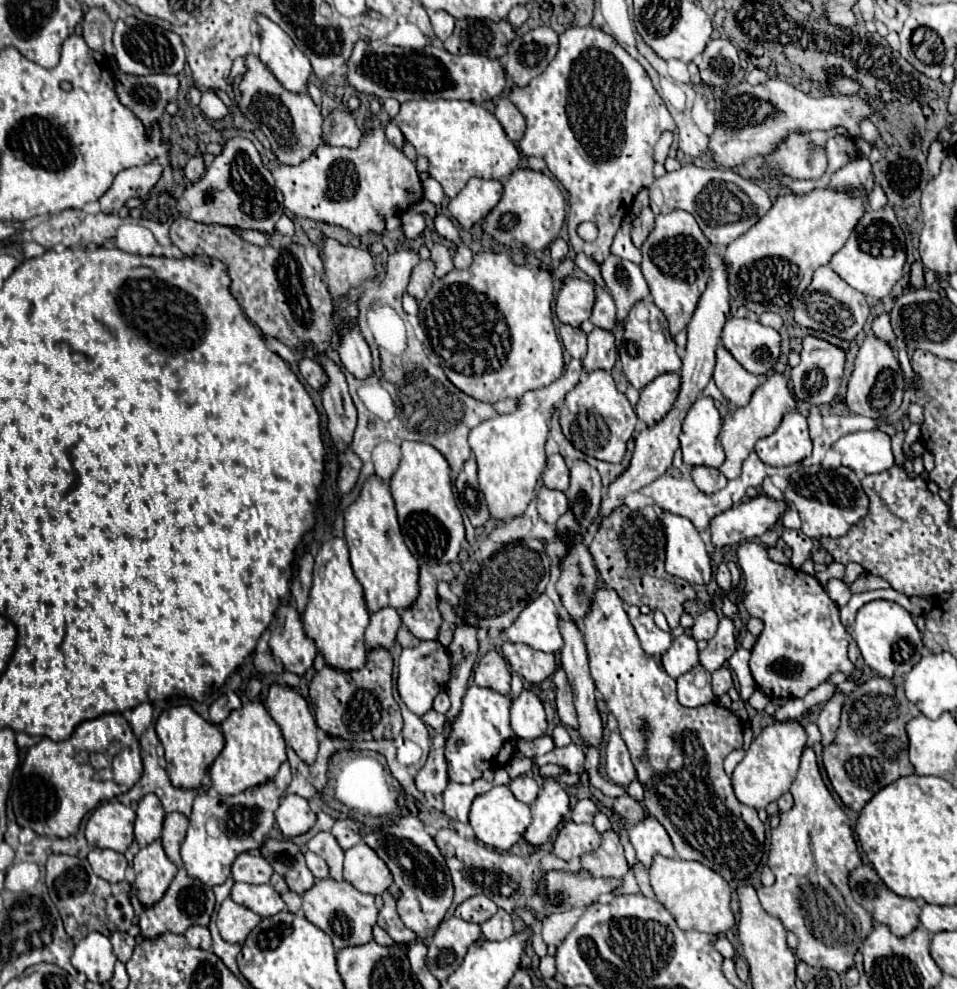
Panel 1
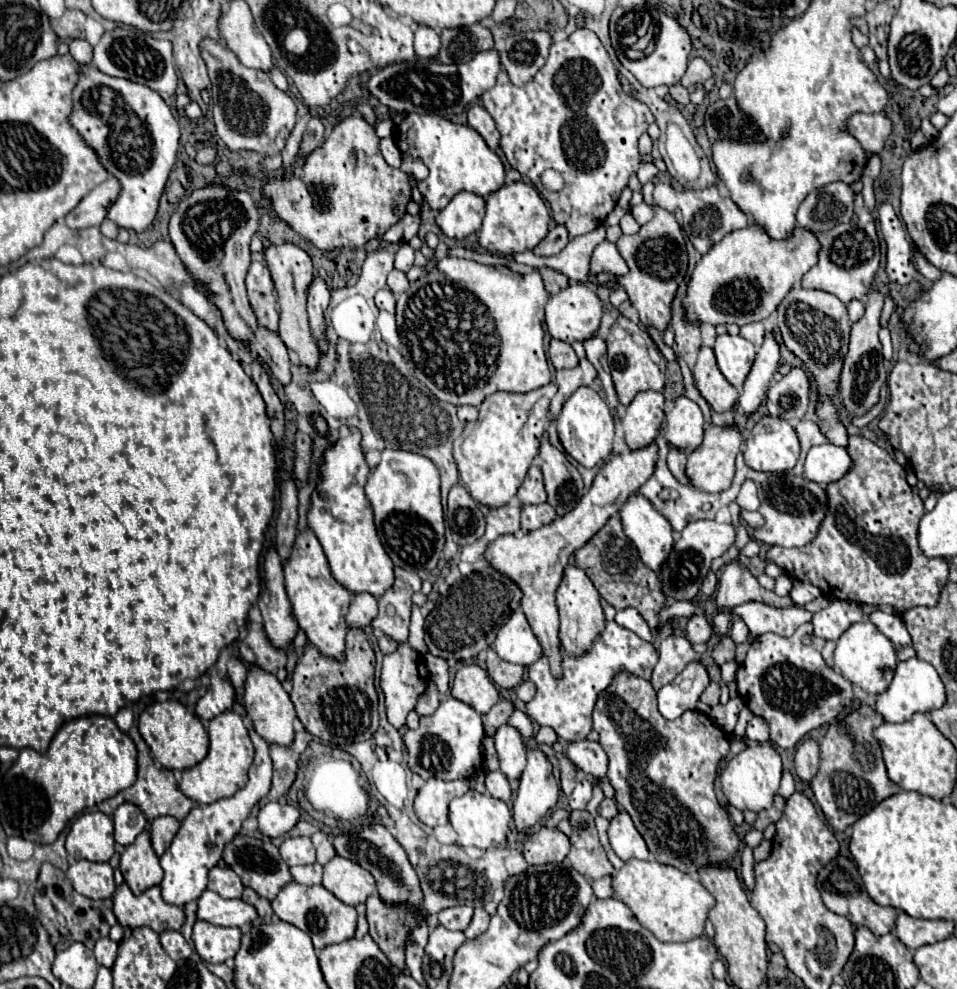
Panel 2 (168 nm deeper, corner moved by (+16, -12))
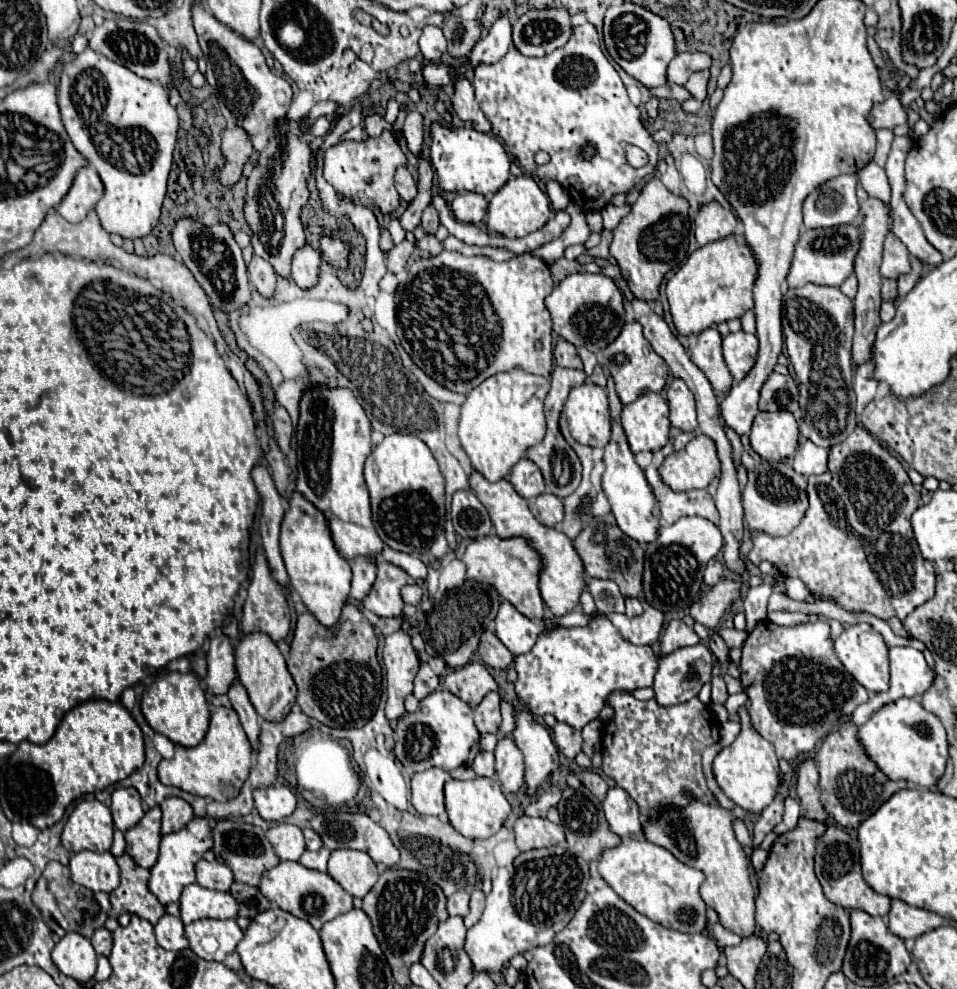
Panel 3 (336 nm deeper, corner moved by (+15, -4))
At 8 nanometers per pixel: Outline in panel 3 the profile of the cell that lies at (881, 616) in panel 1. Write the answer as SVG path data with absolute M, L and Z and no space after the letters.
M853 624L835 638L835 654L847 668L847 672L863 684L869 692L881 692L889 688L889 648L883 642L883 636L871 628L871 624Z

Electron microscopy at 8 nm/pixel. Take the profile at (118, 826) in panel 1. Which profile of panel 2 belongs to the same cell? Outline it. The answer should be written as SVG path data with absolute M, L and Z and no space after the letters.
M88 812L76 818L66 838L66 852L76 860L108 862L114 854L112 818L102 812Z

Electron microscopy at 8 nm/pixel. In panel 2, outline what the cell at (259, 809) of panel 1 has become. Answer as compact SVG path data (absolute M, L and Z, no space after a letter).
M248 726L248 732L250 732L250 738L252 738L252 744L254 744L254 750L256 750L254 762L252 762L250 772L248 772L248 784L244 788L240 788L230 798L222 798L222 800L208 804L208 806L192 808L188 818L182 822L178 834L174 836L172 844L160 856L160 866L164 870L164 878L160 882L160 892L162 892L162 898L168 904L184 906L186 902L198 900L200 892L206 890L208 870L214 868L218 864L218 860L222 858L224 844L240 832L242 822L248 818L252 806L260 798L264 798L270 790L272 760L270 760L270 754L268 754L268 742L262 736L258 736L252 726Z

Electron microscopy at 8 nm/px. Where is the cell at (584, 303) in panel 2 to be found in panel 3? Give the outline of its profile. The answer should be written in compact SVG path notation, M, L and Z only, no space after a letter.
M577 272L561 280L545 298L545 306L553 318L553 332L575 346L597 352L611 344L623 326L623 296L615 282L603 274Z

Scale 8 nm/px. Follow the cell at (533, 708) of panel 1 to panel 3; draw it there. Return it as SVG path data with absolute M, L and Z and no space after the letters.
M501 738L495 748L495 770L503 792L517 792L523 786L523 756L511 738Z

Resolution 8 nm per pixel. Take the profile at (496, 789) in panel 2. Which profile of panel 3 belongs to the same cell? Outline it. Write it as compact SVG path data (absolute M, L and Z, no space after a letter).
M479 752L475 756L475 762L471 764L471 768L475 770L477 776L485 776L485 778L493 778L495 772L493 772L493 754L491 752Z

